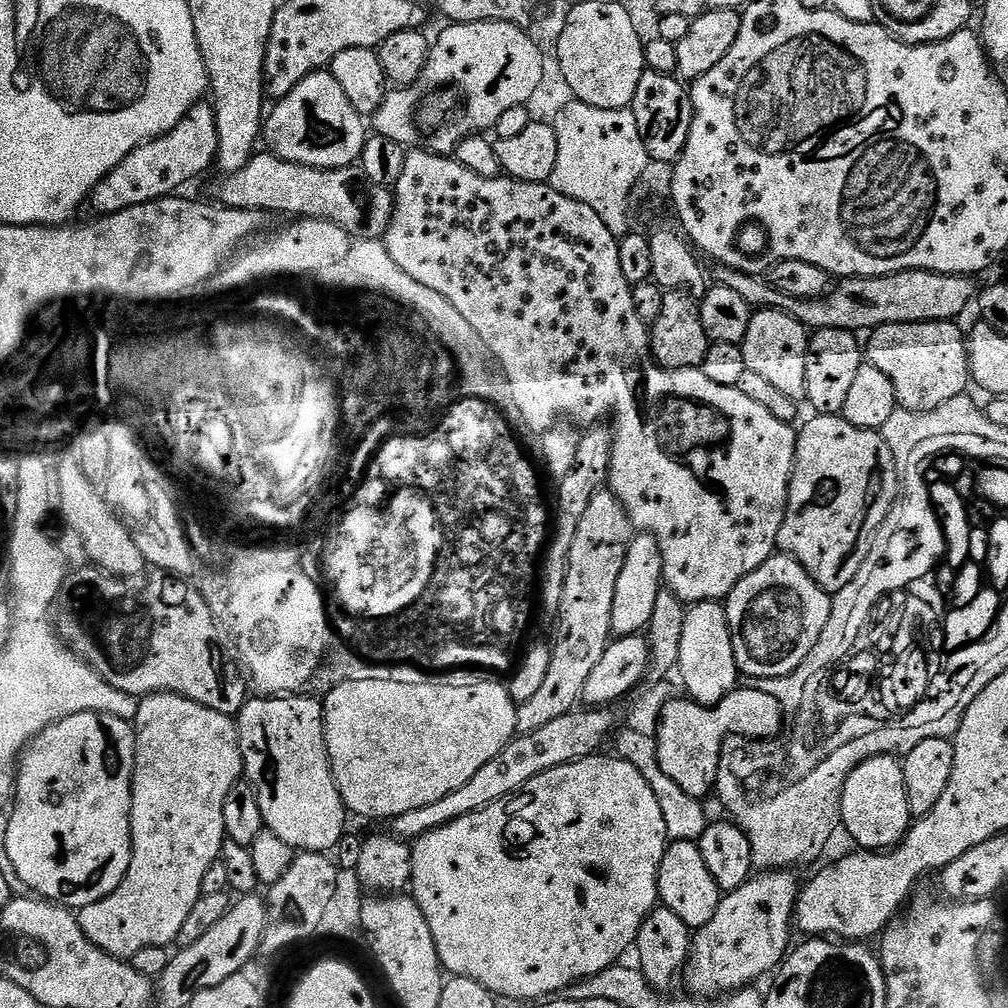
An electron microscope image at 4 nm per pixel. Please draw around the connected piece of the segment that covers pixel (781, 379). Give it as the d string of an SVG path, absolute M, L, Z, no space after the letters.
M765 307L751 313L749 328L746 330L740 349L744 355L744 366L771 382L786 398L800 402L806 397L806 358L808 357L809 329L790 313L778 308Z

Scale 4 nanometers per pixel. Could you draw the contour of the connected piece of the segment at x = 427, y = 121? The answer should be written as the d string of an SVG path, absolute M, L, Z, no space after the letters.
M474 22L473 24L454 24L449 23L448 29L441 34L437 40L431 45L428 61L422 70L422 74L418 74L418 78L407 86L396 86L389 91L384 97L382 106L377 110L374 117L376 123L375 131L386 138L394 138L394 142L404 145L408 150L423 150L426 152L439 152L441 154L455 153L458 142L462 142L466 137L475 134L484 134L489 130L495 129L498 118L502 118L502 114L506 114L506 110L510 110L513 106L519 104L527 105L530 94L534 94L534 90L538 90L538 82L542 82L542 62L544 61L544 53L531 38L531 35L521 25L507 24L506 22Z

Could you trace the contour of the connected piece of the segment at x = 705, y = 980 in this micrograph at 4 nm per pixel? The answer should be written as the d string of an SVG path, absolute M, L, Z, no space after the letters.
M764 870L759 874L749 876L747 882L738 886L733 892L721 895L718 910L710 922L695 929L692 937L692 950L688 963L683 969L682 976L693 988L695 995L700 998L716 998L721 994L735 992L736 989L751 985L759 976L768 971L779 969L786 953L789 951L788 939L794 933L794 913L796 911L796 897L799 896L801 885L791 871Z

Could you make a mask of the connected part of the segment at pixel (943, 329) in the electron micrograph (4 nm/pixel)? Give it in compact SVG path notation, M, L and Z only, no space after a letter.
M925 320L923 324L883 324L875 329L866 340L867 363L878 366L890 382L894 382L894 394L897 405L906 412L929 412L950 398L965 395L969 387L968 345L965 333L960 333L959 323L946 320Z

